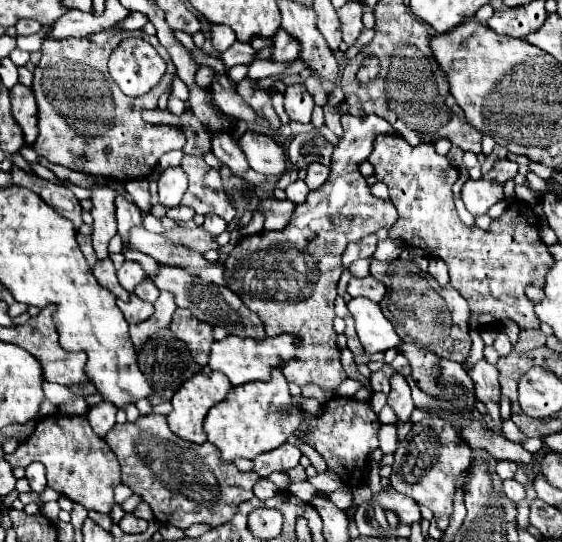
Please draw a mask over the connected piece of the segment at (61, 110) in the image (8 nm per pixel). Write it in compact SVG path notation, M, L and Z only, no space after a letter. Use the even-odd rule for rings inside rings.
M113 25L81 39L61 39L59 43L43 41L41 61L37 63L33 75L31 89L39 109L39 137L33 143L33 149L39 157L49 159L51 163L99 175L107 181L127 183L131 179L149 177L163 153L185 145L181 127L151 125L141 119L142 110L158 107L158 99L172 86L176 76L176 68L167 50L159 43L157 36L149 36L143 29L125 31ZM129 37L149 41L167 65L167 73L159 85L141 97L125 95L107 69L107 59L115 43Z

